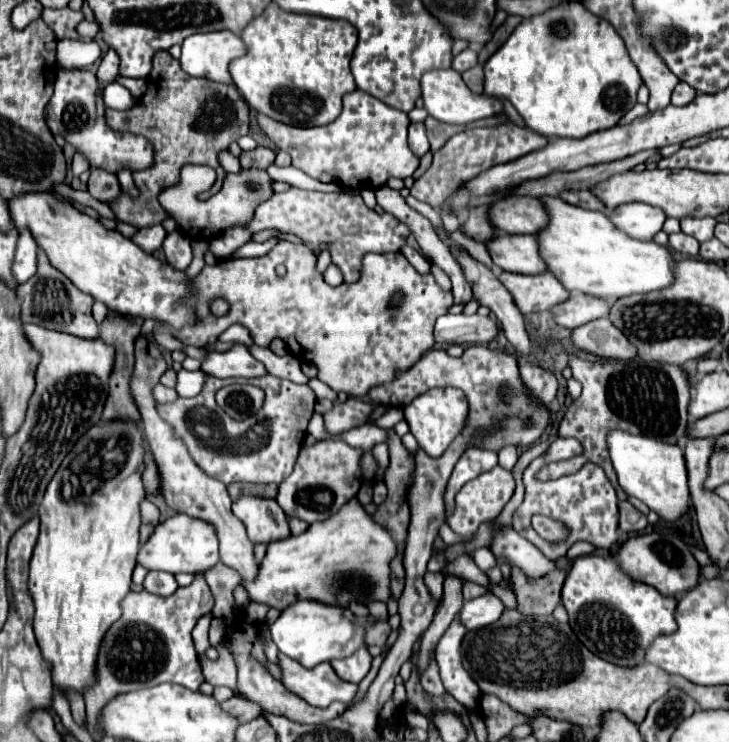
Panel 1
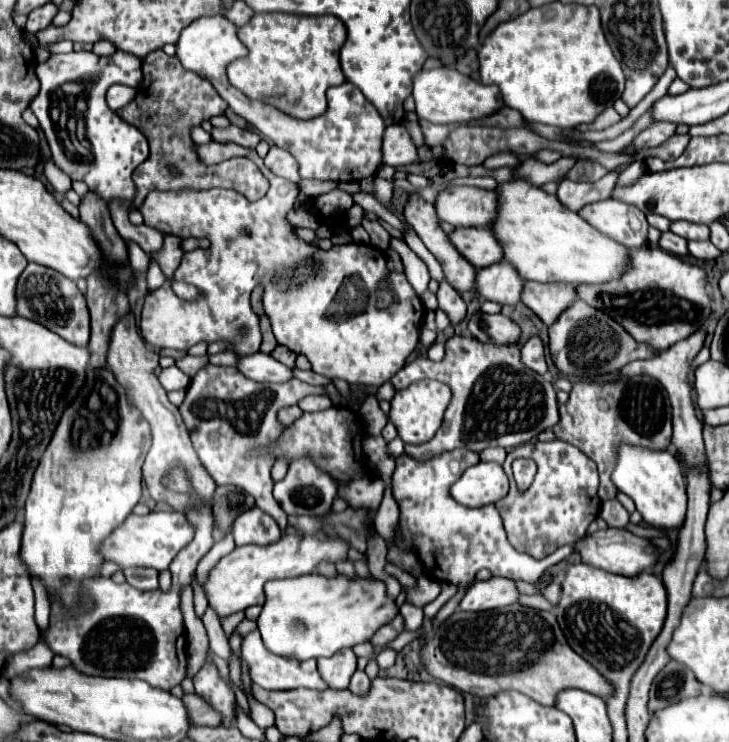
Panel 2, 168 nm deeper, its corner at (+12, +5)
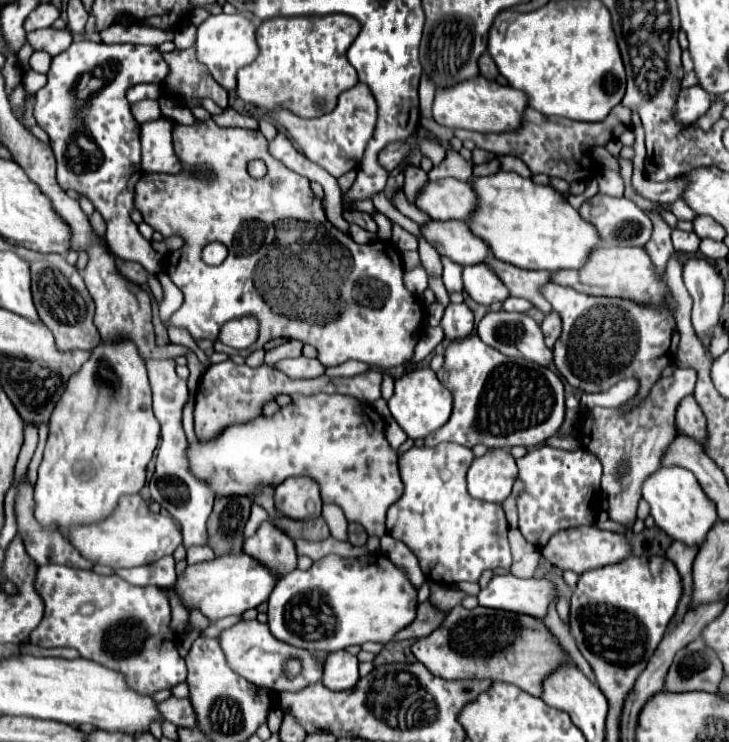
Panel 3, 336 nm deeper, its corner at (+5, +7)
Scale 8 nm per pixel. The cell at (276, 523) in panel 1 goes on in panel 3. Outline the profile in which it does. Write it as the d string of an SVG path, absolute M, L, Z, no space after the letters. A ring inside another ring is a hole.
M271 520L259 524L255 534L245 540L243 550L249 556L259 558L259 562L265 562L265 566L269 566L277 576L285 576L297 568L293 540L287 538L287 534L283 534L283 530L279 530Z

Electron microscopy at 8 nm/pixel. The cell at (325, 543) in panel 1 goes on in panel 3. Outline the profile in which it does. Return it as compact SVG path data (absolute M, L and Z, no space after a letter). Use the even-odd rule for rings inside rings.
M239 552L239 554L223 554L209 562L187 566L185 574L177 578L175 592L181 596L183 604L189 610L199 608L211 622L215 622L225 616L239 616L245 610L257 608L261 602L267 602L277 580L279 578L259 560L251 558L245 552Z

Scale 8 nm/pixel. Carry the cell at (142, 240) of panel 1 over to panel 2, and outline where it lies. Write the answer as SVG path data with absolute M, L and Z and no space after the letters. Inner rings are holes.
M128 242L128 252L130 252L130 266L134 272L146 272L148 270L148 264L150 264L150 258L148 254L144 254L144 250L134 244L134 242Z

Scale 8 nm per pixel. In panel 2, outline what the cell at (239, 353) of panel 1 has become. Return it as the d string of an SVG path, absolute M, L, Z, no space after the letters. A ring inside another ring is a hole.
M262 352L240 358L238 368L256 382L288 382L294 378L292 368L284 366L282 362L274 360L270 354L262 354Z

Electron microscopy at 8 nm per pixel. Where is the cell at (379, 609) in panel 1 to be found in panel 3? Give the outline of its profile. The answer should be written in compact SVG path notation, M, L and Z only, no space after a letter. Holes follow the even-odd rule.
M324 504L322 516L325 518L331 535L344 542L348 542L348 521L342 509L336 504Z

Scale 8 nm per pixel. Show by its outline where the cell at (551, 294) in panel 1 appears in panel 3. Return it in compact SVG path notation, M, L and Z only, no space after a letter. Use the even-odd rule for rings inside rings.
M483 262L463 268L463 286L465 286L465 292L477 304L485 304L485 306L493 302L503 302L511 296L507 286L503 286L501 278L497 278L491 266Z

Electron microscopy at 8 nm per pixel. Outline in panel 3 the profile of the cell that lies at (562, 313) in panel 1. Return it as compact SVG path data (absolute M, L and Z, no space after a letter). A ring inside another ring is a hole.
M487 258L485 262L497 272L497 276L509 288L511 296L519 296L519 298L529 300L543 314L551 312L551 304L543 298L543 292L541 292L541 288L551 282L551 278L553 278L551 272L545 272L545 270L541 270L541 272L523 270L523 268L511 266L507 262L501 262L497 258Z

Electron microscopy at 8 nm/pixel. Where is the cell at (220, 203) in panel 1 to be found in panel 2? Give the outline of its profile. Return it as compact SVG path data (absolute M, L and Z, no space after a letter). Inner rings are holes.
M210 140L208 144L196 144L196 154L202 164L218 164L234 156L246 156L254 160L270 180L270 190L258 202L250 202L240 192L224 188L152 190L146 196L138 208L146 226L156 228L164 236L206 238L210 240L210 248L188 252L172 276L172 280L194 284L200 292L198 298L180 300L170 282L164 282L162 288L146 296L140 320L142 338L156 348L176 350L188 350L198 342L212 344L228 340L234 354L256 354L262 334L258 314L250 306L250 294L260 284L264 288L262 308L270 318L278 344L296 354L304 354L314 372L328 378L342 378L358 388L376 388L390 380L416 348L424 318L424 304L406 276L388 272L384 252L372 246L352 242L320 250L304 242L286 220L286 214L294 208L298 186L268 172L256 150ZM268 268L276 268L278 278L290 276L294 268L308 272L308 278L300 286L286 286L278 282L278 278L270 278ZM382 280L388 280L398 294L398 300L386 308L378 308L376 296ZM242 328L246 328L246 334L240 334Z

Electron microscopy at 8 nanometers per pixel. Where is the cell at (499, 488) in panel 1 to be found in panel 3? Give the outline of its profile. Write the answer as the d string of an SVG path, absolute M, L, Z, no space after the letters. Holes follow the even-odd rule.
M489 450L485 456L475 458L469 472L467 472L467 490L473 498L485 500L485 502L503 502L517 480L517 466L513 456L507 450Z

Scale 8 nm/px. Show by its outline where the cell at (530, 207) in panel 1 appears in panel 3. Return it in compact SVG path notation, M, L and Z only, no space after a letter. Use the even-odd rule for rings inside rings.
M443 178L429 182L419 194L415 206L433 220L469 220L477 210L477 196L471 182Z

